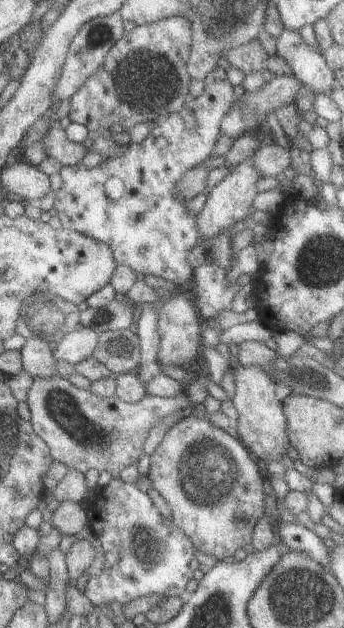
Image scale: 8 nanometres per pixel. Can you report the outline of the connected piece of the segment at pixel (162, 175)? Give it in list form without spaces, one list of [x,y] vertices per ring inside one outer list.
[[[215,81],[203,88],[203,91],[193,99],[186,99],[179,111],[167,114],[165,117],[155,121],[151,124],[149,133],[139,143],[129,143],[126,150],[121,150],[118,155],[111,157],[104,157],[102,162],[95,167],[88,168],[81,163],[72,166],[62,166],[59,170],[59,177],[61,177],[61,185],[56,190],[54,195],[54,202],[52,206],[55,208],[56,216],[59,218],[61,228],[71,230],[81,235],[92,237],[95,241],[100,241],[107,244],[107,247],[112,251],[114,262],[119,265],[132,269],[135,273],[142,273],[143,275],[153,275],[153,277],[161,277],[167,283],[174,284],[179,287],[187,287],[192,279],[192,267],[186,260],[186,255],[189,250],[197,243],[199,238],[196,217],[190,214],[185,207],[186,201],[181,201],[174,194],[174,187],[178,179],[192,167],[201,165],[200,163],[210,157],[214,149],[215,140],[218,138],[218,127],[221,118],[227,113],[232,101],[235,99],[232,85],[227,81]]]

